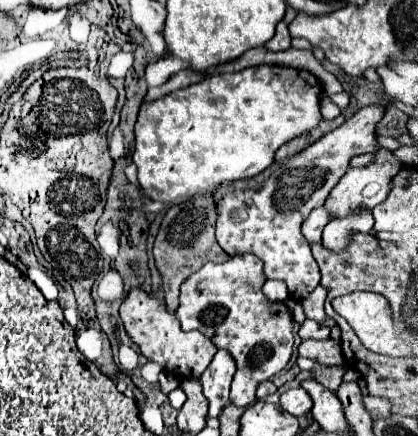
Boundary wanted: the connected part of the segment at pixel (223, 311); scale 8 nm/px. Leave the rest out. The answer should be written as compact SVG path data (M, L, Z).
M251 254L233 256L231 260L227 260L223 264L207 262L201 270L191 274L181 284L179 308L175 312L183 330L199 330L217 348L227 350L233 356L233 360L237 364L237 372L235 372L233 382L231 382L231 402L235 406L241 406L241 408L245 408L245 406L255 402L255 390L257 390L257 386L263 380L273 378L277 372L281 372L287 366L287 362L291 358L291 348L293 348L291 314L289 314L287 306L283 306L279 302L269 302L261 294L263 282L265 282L265 278L263 278L263 264L259 262L259 258L255 258Z

